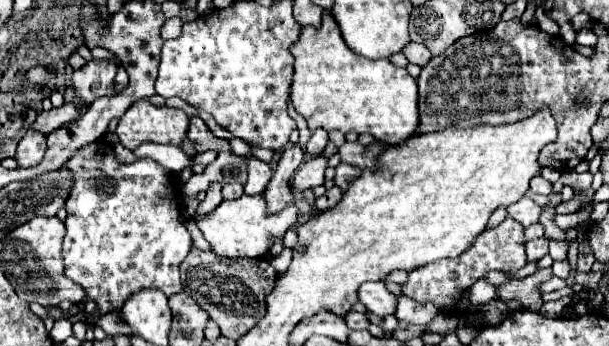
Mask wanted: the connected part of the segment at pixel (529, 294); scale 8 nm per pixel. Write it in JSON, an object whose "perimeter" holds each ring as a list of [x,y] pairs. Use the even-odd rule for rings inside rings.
{"perimeter":[[[539,269],[539,271],[535,271],[533,275],[529,275],[525,279],[503,283],[503,285],[497,287],[497,291],[499,291],[497,299],[501,299],[501,301],[517,299],[517,301],[521,301],[521,305],[525,309],[539,311],[541,309],[541,291],[537,287],[539,287],[539,283],[543,283],[551,277],[553,277],[551,269]]]}

